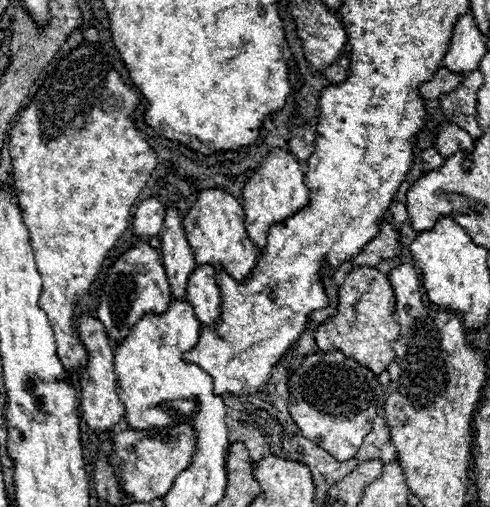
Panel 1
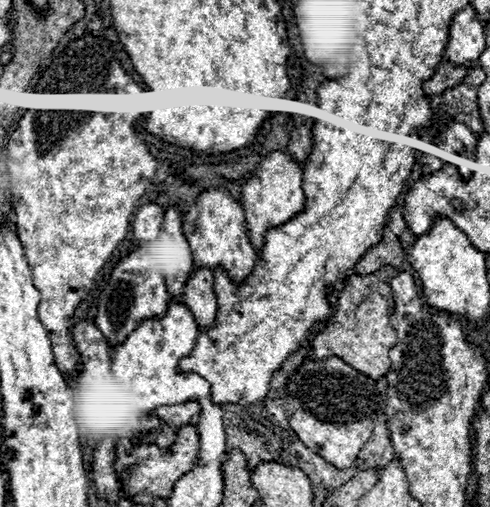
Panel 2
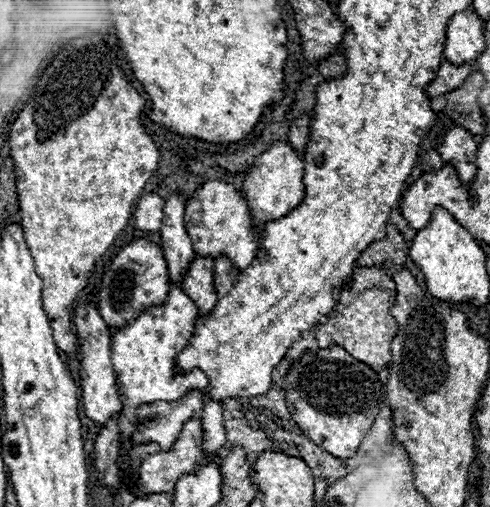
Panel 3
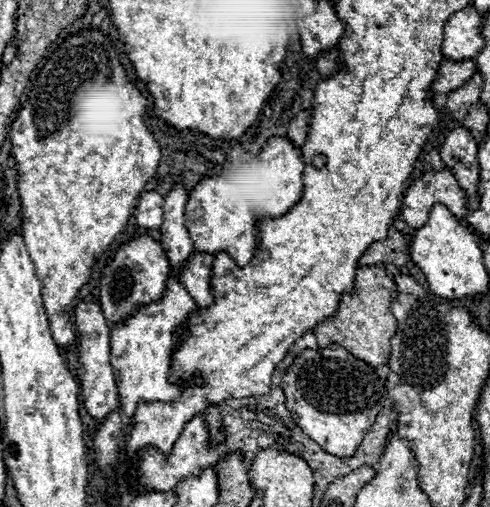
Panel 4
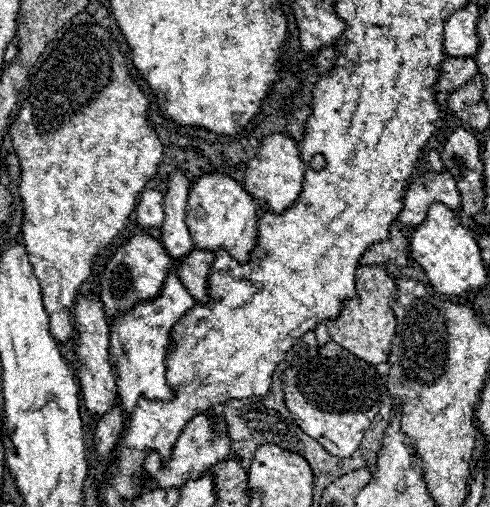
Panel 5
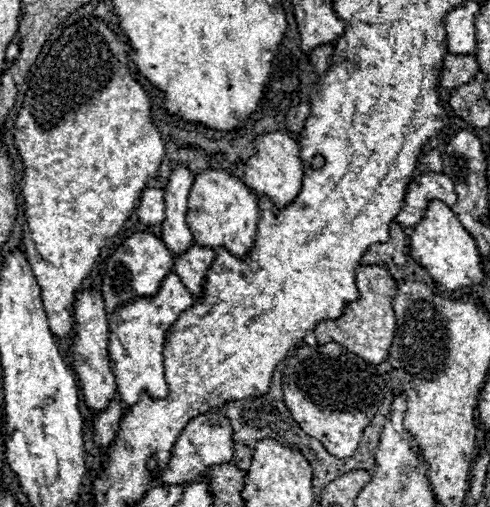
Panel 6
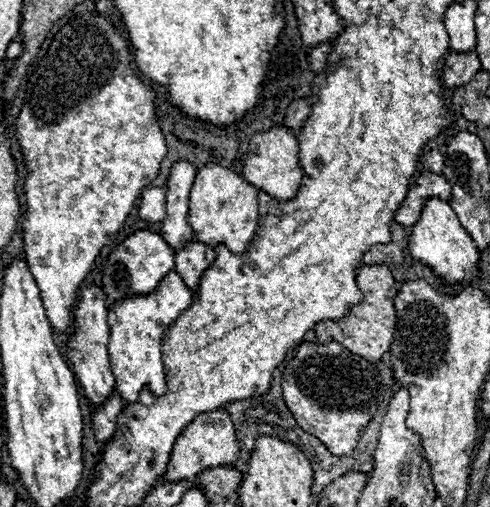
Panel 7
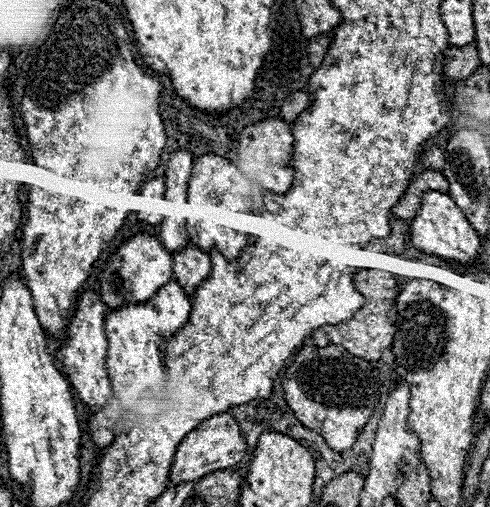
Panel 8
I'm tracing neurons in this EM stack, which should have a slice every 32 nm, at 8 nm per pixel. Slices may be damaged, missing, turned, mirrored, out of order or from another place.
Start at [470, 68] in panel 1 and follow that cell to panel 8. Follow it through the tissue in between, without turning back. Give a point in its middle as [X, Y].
[456, 11]

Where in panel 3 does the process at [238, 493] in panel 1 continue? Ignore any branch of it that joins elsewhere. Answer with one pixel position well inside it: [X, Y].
[238, 492]

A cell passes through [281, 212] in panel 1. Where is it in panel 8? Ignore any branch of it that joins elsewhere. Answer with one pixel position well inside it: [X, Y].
[264, 149]

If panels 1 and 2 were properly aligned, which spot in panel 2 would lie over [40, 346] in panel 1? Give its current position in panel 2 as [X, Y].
[38, 357]

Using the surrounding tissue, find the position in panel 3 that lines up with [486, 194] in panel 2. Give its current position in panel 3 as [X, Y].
[487, 191]

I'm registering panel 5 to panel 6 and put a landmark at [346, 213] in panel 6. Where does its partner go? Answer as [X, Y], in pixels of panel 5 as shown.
[346, 213]

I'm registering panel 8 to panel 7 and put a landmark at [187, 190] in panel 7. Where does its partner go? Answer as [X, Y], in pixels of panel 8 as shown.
[183, 184]

